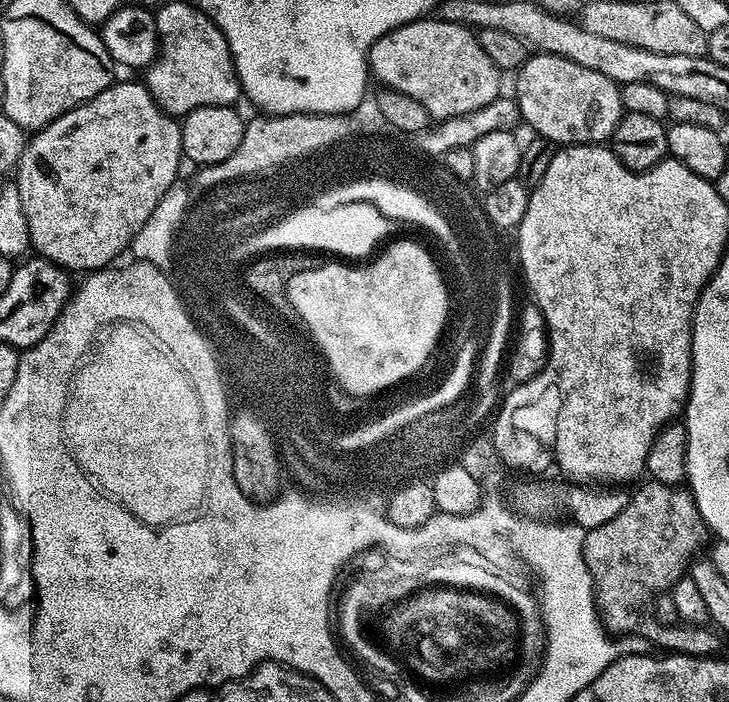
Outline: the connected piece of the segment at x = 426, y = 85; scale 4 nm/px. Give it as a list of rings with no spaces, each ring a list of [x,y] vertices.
[[[439,18],[412,20],[382,34],[368,51],[368,66],[385,88],[393,88],[426,106],[433,121],[470,114],[501,95],[501,69],[490,62],[471,27]]]

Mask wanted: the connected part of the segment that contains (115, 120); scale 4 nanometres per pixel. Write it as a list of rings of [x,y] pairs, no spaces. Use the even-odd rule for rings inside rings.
[[[113,82],[109,88],[102,90],[94,99],[87,100],[84,104],[78,105],[74,110],[62,114],[54,122],[40,129],[25,143],[24,149],[20,151],[20,160],[17,161],[14,169],[14,183],[18,190],[19,197],[22,198],[22,214],[26,216],[26,226],[30,232],[30,245],[36,248],[37,257],[49,260],[69,273],[87,274],[102,268],[107,268],[113,263],[115,256],[120,256],[123,252],[129,251],[135,235],[142,230],[143,224],[155,206],[161,202],[162,196],[166,194],[172,183],[178,180],[181,175],[180,164],[182,165],[182,153],[180,151],[180,125],[168,113],[162,111],[156,105],[147,87],[143,83],[120,84]]]

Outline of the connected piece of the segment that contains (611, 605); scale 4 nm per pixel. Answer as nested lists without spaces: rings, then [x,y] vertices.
[[[649,479],[628,497],[628,504],[610,522],[584,533],[584,560],[590,570],[596,594],[597,615],[605,631],[614,636],[646,636],[659,641],[660,625],[654,617],[655,602],[659,595],[671,591],[697,559],[706,540],[710,538],[708,524],[701,516],[689,489],[684,486],[659,484]]]

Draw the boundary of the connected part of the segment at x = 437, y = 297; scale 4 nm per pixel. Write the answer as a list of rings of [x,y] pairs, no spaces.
[[[396,240],[385,252],[377,251],[367,262],[326,262],[317,269],[294,273],[288,280],[288,308],[301,324],[312,324],[312,333],[320,336],[327,371],[332,378],[344,381],[348,394],[383,393],[391,389],[391,384],[407,376],[415,377],[421,371],[416,367],[418,361],[429,363],[428,348],[435,346],[436,332],[443,330],[446,314],[440,280],[434,278],[432,269],[435,262],[433,254],[422,245],[412,240]]]

